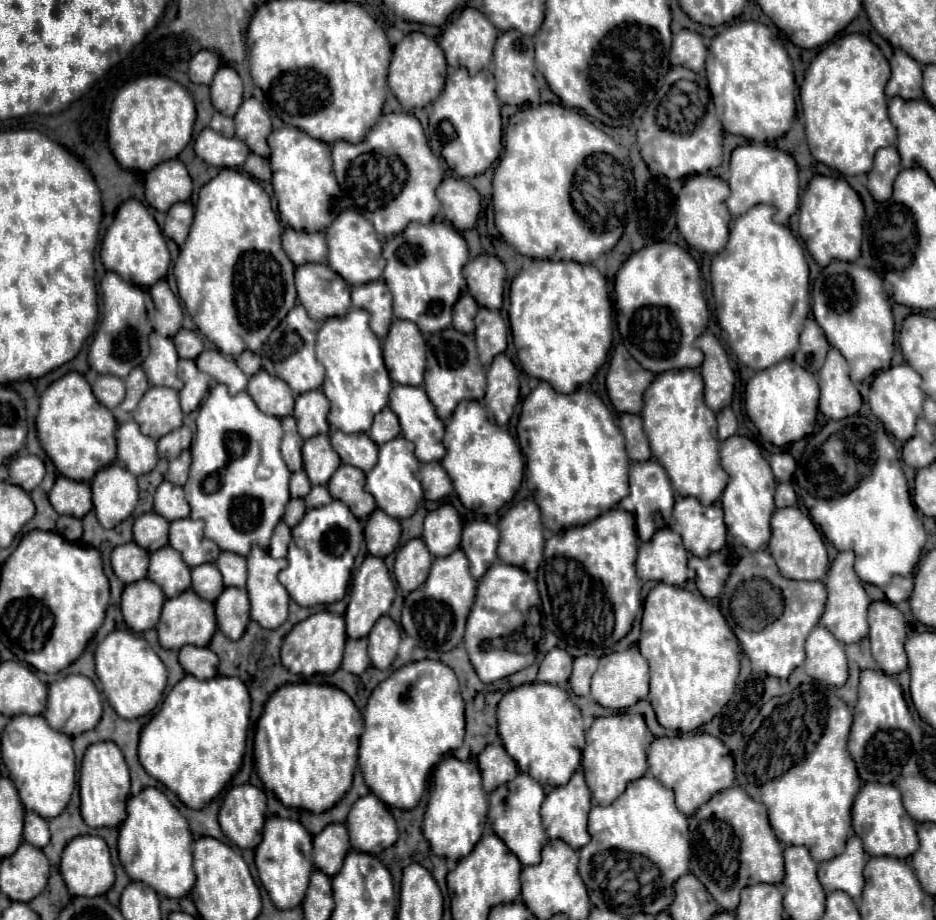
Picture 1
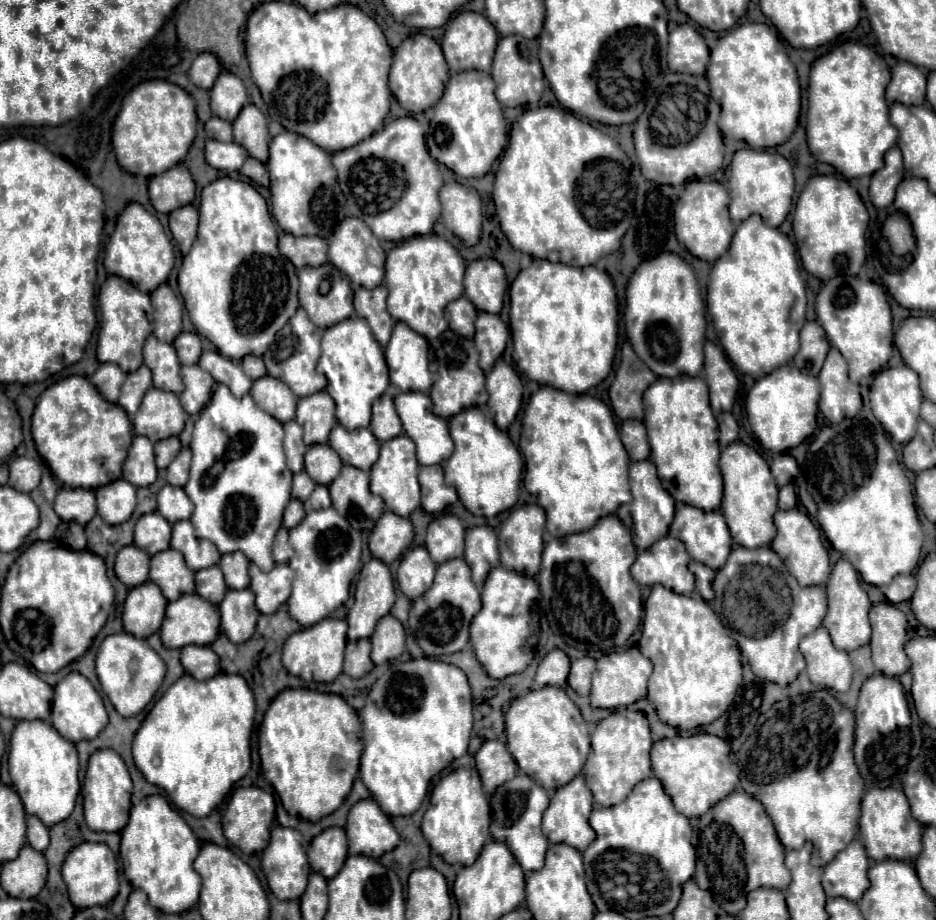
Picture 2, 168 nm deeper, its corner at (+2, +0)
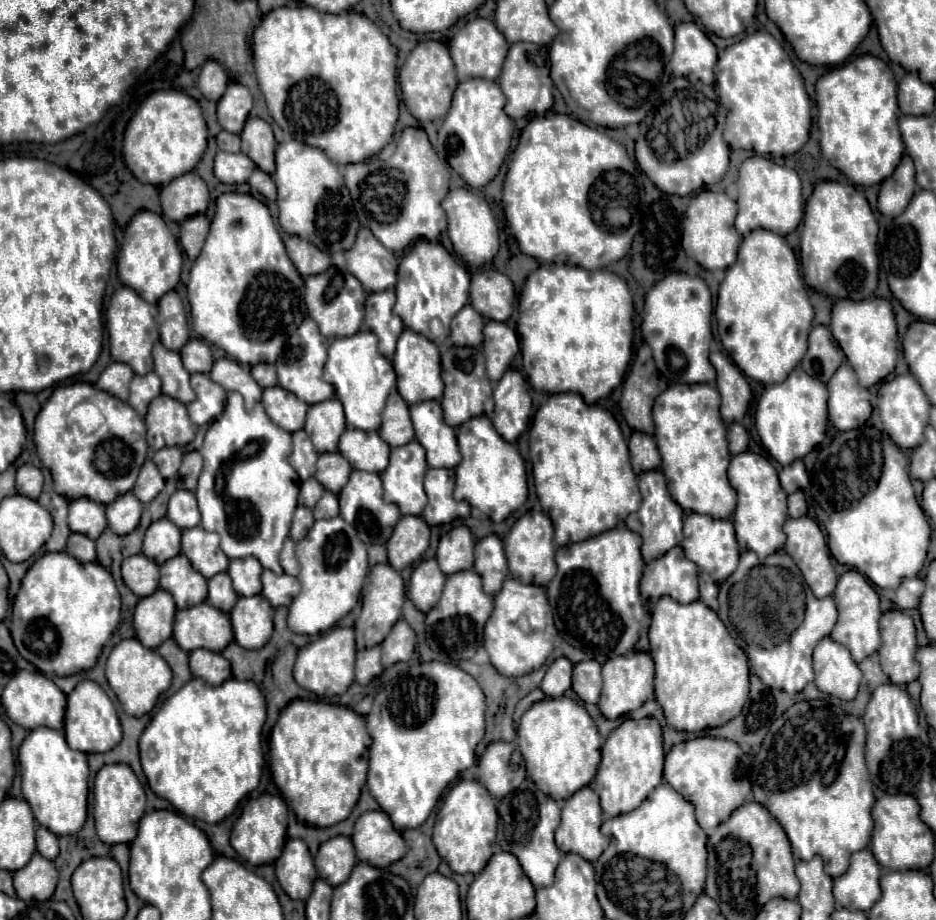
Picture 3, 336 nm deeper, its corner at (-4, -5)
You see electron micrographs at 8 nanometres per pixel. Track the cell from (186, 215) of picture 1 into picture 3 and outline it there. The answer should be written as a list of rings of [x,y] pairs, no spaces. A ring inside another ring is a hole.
[[[198,215],[198,217],[188,217],[182,225],[180,225],[180,245],[186,251],[186,255],[194,261],[206,241],[210,229],[210,221],[206,219],[206,215]]]

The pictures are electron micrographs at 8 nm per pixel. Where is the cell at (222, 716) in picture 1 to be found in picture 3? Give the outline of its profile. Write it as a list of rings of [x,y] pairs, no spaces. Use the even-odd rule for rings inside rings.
[[[202,679],[188,681],[182,689],[170,695],[150,725],[140,737],[142,771],[148,777],[150,789],[170,801],[180,813],[204,823],[220,823],[232,815],[238,803],[258,787],[264,755],[260,747],[262,725],[266,721],[266,699],[252,681],[228,679],[220,687],[210,687]]]

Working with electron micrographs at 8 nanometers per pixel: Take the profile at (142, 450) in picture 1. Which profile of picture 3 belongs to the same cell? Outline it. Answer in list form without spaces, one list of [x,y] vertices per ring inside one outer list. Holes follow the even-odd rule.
[[[148,459],[146,465],[142,467],[142,473],[140,473],[140,477],[138,477],[132,493],[142,503],[150,503],[162,489],[164,489],[164,477],[158,473],[156,465],[152,463],[152,459]]]

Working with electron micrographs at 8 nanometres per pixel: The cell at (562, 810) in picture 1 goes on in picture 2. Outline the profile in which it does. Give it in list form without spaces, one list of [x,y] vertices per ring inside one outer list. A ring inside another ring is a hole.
[[[576,776],[572,782],[568,782],[566,786],[560,786],[552,800],[550,806],[546,808],[544,816],[542,816],[542,832],[544,836],[550,840],[550,844],[570,844],[576,850],[584,850],[588,848],[588,844],[596,838],[596,832],[592,832],[590,824],[588,824],[588,816],[592,810],[592,792],[586,788],[584,784],[584,776]]]

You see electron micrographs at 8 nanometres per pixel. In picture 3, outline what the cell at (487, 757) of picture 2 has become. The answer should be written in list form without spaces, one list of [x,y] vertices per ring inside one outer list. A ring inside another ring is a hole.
[[[494,741],[480,757],[480,783],[486,785],[492,797],[506,797],[526,779],[526,767],[514,743]]]

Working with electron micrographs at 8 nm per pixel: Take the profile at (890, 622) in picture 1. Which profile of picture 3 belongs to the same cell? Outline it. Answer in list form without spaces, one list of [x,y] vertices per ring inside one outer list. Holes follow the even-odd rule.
[[[886,611],[880,619],[882,647],[878,651],[882,671],[890,677],[894,685],[908,685],[918,679],[918,663],[914,653],[916,645],[916,627],[910,615],[902,611]]]

